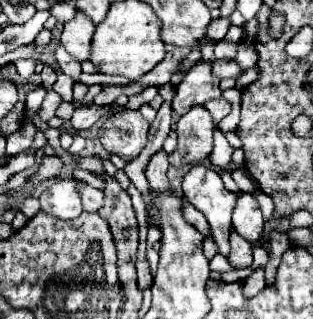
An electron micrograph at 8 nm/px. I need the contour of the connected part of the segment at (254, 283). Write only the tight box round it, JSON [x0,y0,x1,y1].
[243,268,265,300]

